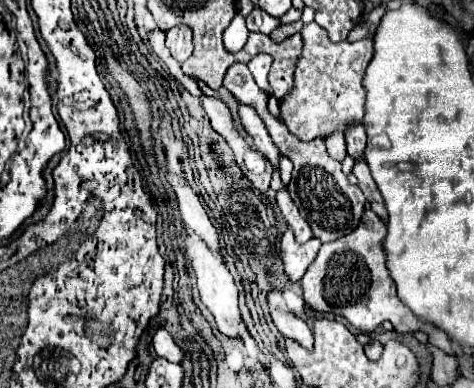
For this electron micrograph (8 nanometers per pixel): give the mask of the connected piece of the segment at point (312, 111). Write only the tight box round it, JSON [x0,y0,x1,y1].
[280,24,374,140]

